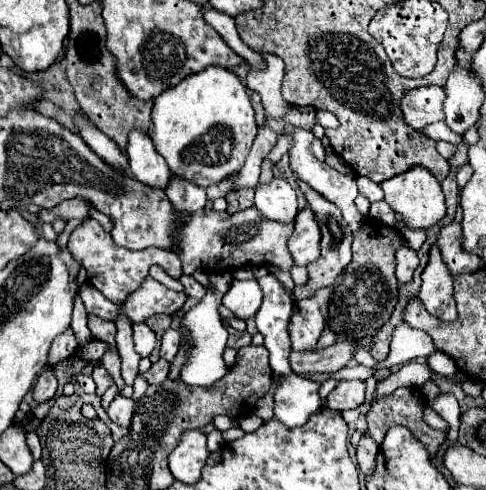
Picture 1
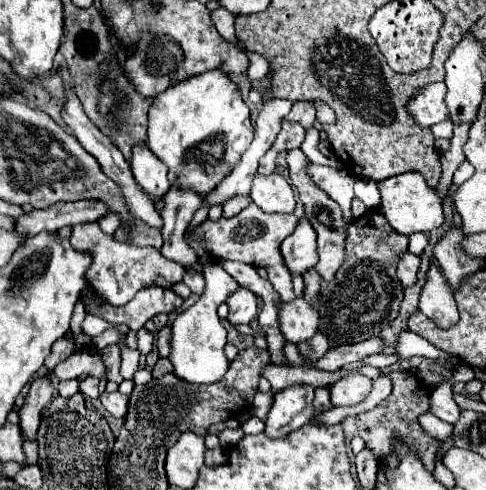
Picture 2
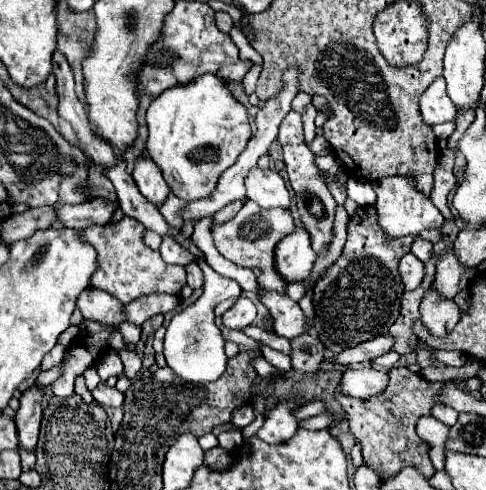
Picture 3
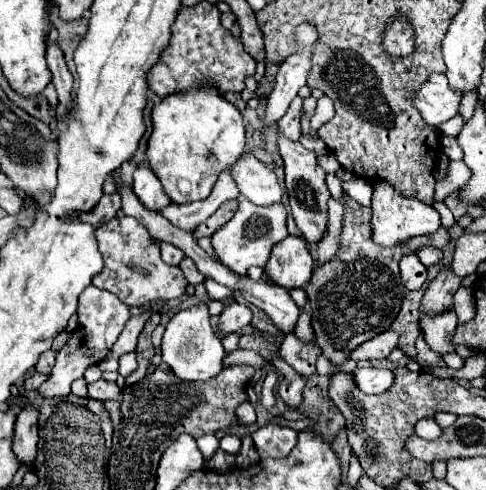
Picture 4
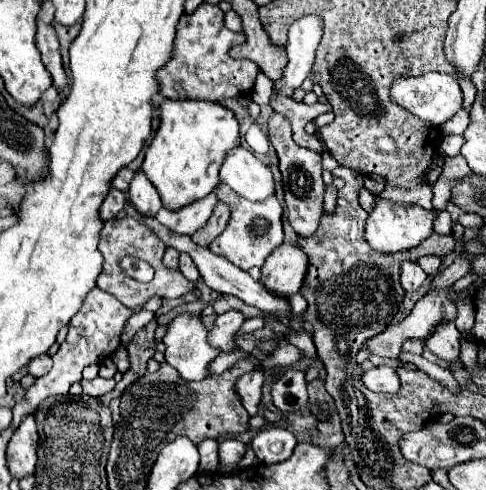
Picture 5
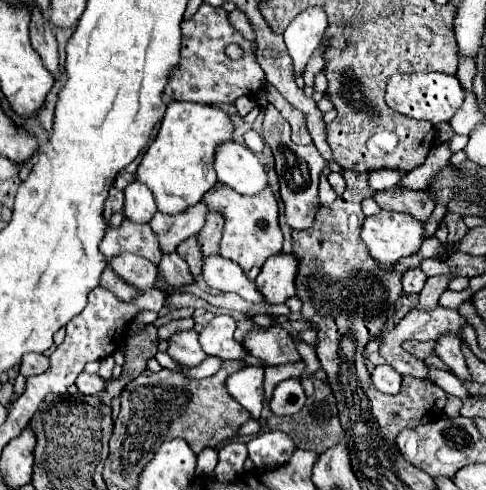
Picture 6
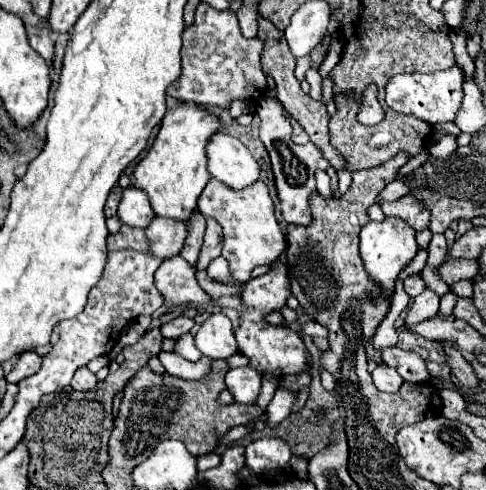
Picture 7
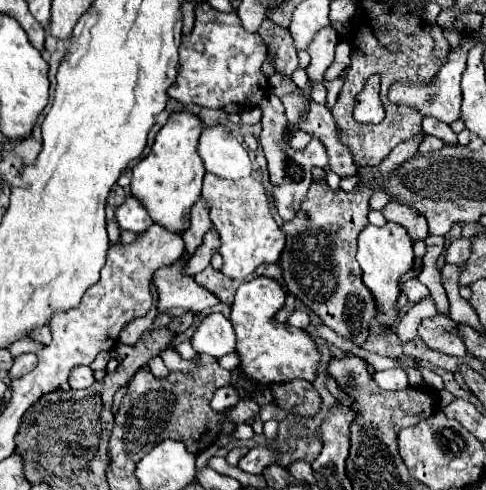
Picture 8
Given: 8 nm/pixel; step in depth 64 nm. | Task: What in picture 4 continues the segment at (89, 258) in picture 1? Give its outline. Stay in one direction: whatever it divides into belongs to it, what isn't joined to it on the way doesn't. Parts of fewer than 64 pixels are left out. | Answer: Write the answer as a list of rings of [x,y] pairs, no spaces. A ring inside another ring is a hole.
[[[120,216],[94,232],[98,250],[104,258],[104,268],[92,280],[94,286],[116,294],[126,306],[148,304],[152,300],[170,300],[186,292],[186,278],[180,266],[170,266],[160,258],[160,242],[154,242],[148,230],[130,216]]]

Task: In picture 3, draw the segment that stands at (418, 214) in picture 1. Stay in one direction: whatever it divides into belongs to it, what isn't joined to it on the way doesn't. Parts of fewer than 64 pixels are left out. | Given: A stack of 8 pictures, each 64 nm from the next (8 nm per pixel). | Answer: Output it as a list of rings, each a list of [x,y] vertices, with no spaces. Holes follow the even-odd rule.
[[[392,176],[392,178],[376,180],[374,190],[378,194],[378,202],[376,202],[378,222],[380,222],[380,226],[384,228],[384,232],[390,238],[400,238],[400,236],[408,236],[408,234],[420,234],[422,230],[440,228],[442,222],[444,222],[444,216],[432,204],[430,196],[424,196],[416,188],[416,180],[408,180],[408,176]]]

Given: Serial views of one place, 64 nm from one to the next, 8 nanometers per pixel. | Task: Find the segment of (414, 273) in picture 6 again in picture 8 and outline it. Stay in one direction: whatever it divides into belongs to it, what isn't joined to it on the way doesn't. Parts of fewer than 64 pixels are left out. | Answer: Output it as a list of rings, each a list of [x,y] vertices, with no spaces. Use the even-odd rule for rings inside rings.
[[[410,278],[410,280],[406,280],[406,282],[402,284],[402,292],[408,296],[410,302],[418,302],[418,300],[422,300],[424,296],[430,294],[428,288],[426,288],[418,278]]]

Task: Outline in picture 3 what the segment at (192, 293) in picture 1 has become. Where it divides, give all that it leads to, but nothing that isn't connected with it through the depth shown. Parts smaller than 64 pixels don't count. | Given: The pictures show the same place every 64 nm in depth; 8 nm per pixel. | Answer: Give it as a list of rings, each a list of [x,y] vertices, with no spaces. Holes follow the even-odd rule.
[[[192,262],[192,264],[186,266],[186,274],[188,274],[188,286],[190,288],[194,288],[194,290],[202,288],[204,276],[202,276],[202,270],[200,270],[200,266],[196,262]]]

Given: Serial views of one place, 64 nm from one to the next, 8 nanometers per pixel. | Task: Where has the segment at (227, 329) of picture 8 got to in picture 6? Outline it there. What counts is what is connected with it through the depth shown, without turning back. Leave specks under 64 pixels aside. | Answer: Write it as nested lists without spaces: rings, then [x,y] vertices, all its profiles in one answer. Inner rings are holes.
[[[220,314],[200,332],[200,344],[210,356],[218,356],[222,360],[242,360],[248,354],[244,346],[234,340],[234,332],[236,320],[230,314]]]

